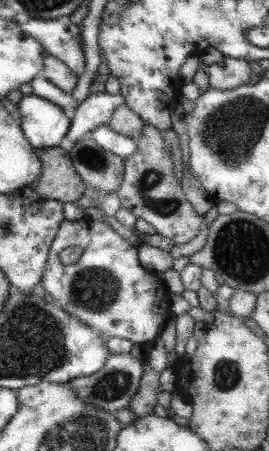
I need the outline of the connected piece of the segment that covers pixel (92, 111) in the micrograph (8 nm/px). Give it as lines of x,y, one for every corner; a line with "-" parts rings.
104,91
89,94
76,107
76,112
70,122
66,137
75,143
79,137
89,133
92,128
107,125
112,119
114,110
122,104
124,104
124,98
120,93
113,95

